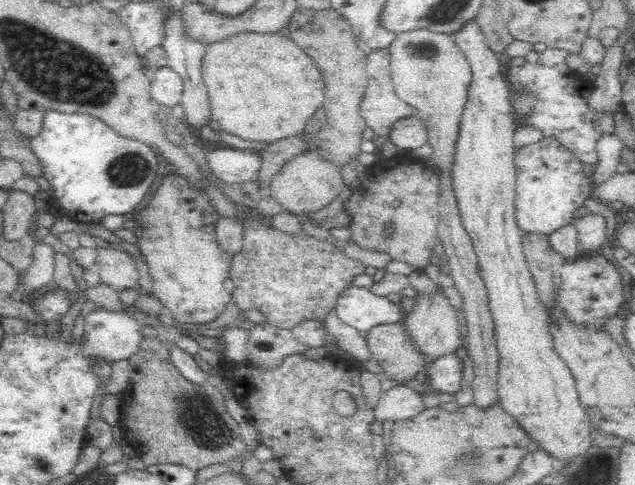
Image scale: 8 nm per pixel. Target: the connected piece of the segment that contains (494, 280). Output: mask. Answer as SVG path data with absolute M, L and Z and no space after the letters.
M474 19L466 22L460 30L452 32L451 36L454 43L456 43L456 46L464 53L464 57L466 57L468 63L470 63L472 78L470 80L469 90L467 91L466 107L462 110L462 116L460 116L460 122L458 124L458 138L456 138L456 142L454 142L454 162L452 162L452 170L450 170L450 180L452 187L454 187L454 197L456 197L458 216L460 217L460 221L462 221L464 232L468 233L468 237L470 237L470 241L472 241L474 253L476 253L478 273L480 273L480 277L482 277L483 286L487 293L489 310L493 319L495 333L494 341L496 341L497 352L499 353L498 376L496 378L498 402L502 405L504 412L510 414L517 424L527 433L527 437L530 438L531 441L537 443L538 449L546 451L546 453L550 454L550 457L554 457L554 460L556 461L562 460L562 466L566 466L568 460L572 460L574 456L580 456L580 454L588 452L588 448L592 446L592 438L590 438L590 436L592 436L591 432L594 427L592 421L590 421L590 416L586 414L586 410L582 408L581 402L578 400L579 394L576 390L576 381L570 368L568 368L566 362L562 361L562 358L554 349L553 338L547 324L548 310L546 310L546 306L542 305L542 299L540 299L540 295L538 295L538 288L534 283L533 274L530 272L523 251L521 232L515 217L517 170L514 162L514 151L516 148L513 145L514 141L512 138L516 131L514 128L514 114L512 113L513 106L511 105L512 86L509 84L508 80L505 79L502 57L494 54L494 52L488 48L488 45L486 45L486 37L481 31L479 24Z

